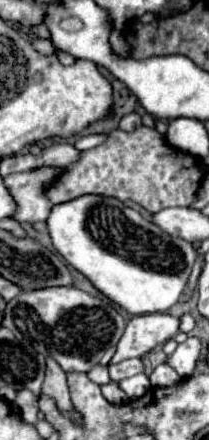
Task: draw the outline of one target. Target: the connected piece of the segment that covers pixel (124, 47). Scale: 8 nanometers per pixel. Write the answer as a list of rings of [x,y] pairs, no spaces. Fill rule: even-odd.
[[[114,31],[114,33],[110,35],[110,45],[112,45],[112,49],[114,49],[120,57],[128,57],[128,43],[124,41],[124,37],[122,37],[118,31]]]

